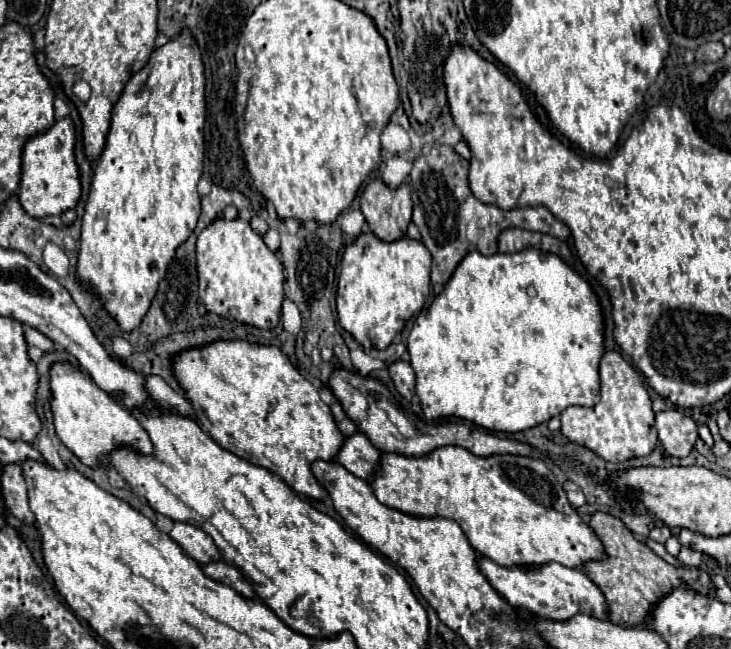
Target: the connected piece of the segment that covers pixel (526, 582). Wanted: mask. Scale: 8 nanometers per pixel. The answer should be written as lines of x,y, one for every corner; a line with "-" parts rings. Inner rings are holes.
487,557
477,559
479,571
491,583
491,587
505,597
511,607
525,607
539,619
553,619
553,621
567,621
577,613
587,613
597,619
607,619
605,599
599,587
585,575
581,567
565,567
561,563
545,563
545,565
531,565
531,567
503,567

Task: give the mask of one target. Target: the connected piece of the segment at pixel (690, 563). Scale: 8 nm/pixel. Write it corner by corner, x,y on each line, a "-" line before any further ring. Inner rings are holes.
681,547
677,559
681,561
681,565
687,565
687,567
697,567
701,563
701,553
689,549
689,547

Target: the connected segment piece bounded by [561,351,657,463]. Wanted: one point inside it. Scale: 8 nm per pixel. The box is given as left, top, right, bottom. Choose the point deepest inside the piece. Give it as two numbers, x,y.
624,426

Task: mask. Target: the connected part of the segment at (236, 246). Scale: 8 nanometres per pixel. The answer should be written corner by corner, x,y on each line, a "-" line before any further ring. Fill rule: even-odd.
217,217
197,237
197,273
201,303
227,319
237,319
261,329
273,329
279,323
283,303
283,263
275,251
269,251
263,237
249,221
227,221

